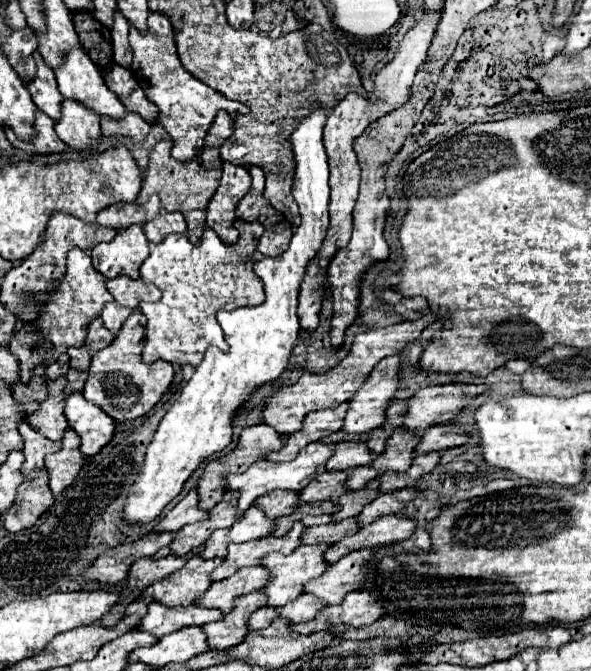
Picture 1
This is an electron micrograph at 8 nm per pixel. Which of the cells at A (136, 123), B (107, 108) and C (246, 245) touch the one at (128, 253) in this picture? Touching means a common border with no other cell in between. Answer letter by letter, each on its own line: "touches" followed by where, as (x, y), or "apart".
A: apart
B: apart
C: touches (144, 261)

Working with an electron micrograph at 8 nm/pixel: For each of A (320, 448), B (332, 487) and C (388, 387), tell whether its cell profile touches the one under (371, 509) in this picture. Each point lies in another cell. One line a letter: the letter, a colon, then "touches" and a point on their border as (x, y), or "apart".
A: apart
B: apart
C: apart

